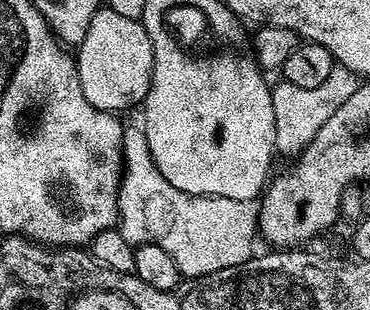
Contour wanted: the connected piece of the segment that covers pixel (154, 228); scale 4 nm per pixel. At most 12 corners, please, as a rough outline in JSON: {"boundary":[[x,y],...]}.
{"boundary":[[122,130],[118,232],[183,278],[249,261],[255,199],[172,187]]}

